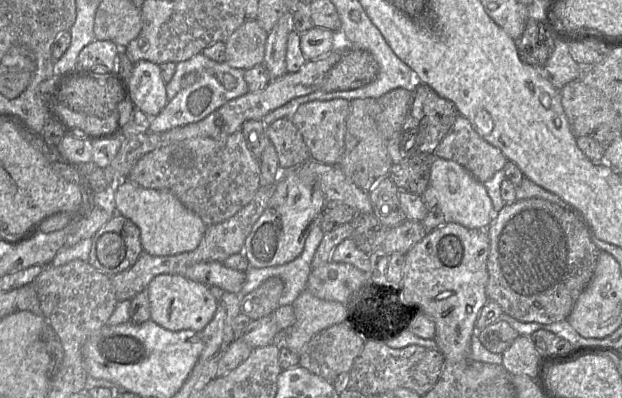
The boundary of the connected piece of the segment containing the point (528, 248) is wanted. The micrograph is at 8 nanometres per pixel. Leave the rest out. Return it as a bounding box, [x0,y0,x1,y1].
[486,198,600,324]

